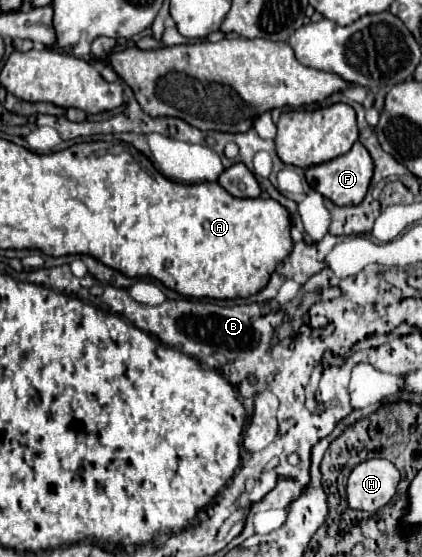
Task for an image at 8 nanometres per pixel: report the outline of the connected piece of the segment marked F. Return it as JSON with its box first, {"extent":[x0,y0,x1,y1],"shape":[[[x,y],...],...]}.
{"extent":[306,142,374,206],"shape":[[[356,142],[348,154],[306,170],[306,182],[310,184],[310,188],[314,188],[316,192],[320,192],[324,198],[332,200],[338,206],[358,206],[370,188],[372,176],[374,176],[374,162],[360,142]]]}

